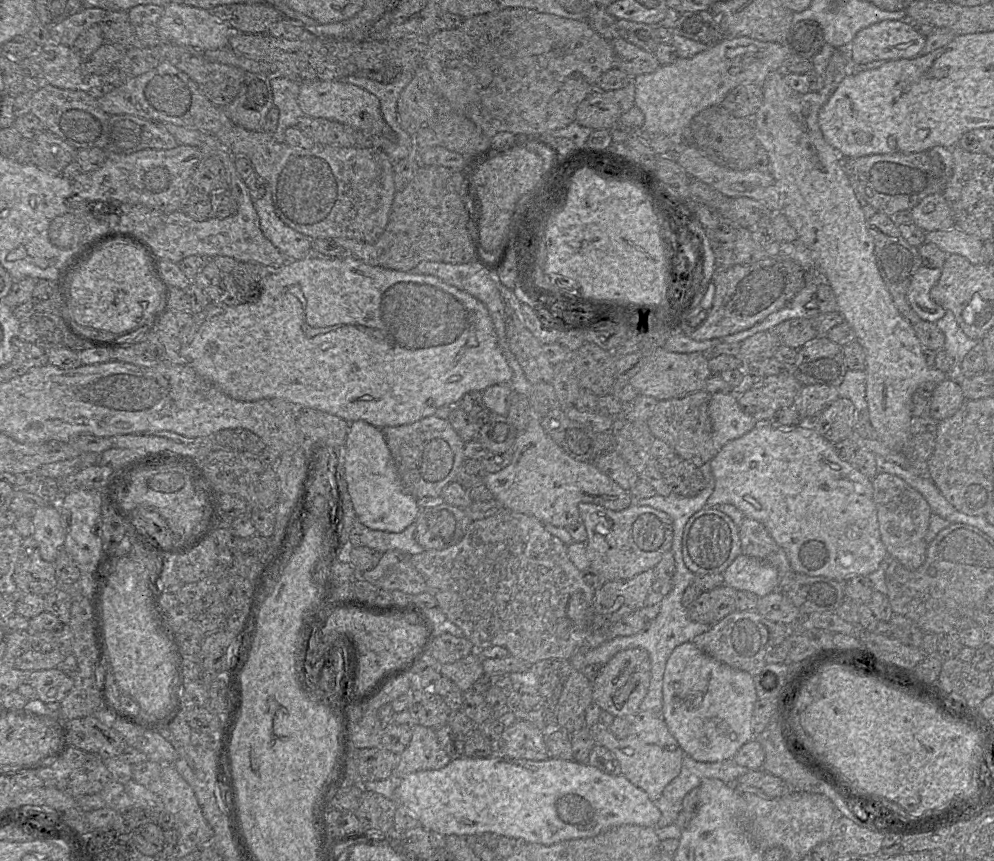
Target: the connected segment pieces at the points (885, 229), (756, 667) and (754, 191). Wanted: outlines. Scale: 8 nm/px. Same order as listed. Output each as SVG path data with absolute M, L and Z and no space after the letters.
M875 212L868 217L867 228L874 241L874 253L879 273L892 296L896 308L912 325L920 322L920 317L911 308L906 296L913 275L922 266L918 248L910 245L902 237L898 226L892 222L890 216L882 212Z
M756 610L734 611L722 620L711 626L711 628L696 636L692 643L702 652L713 659L724 663L734 669L742 670L755 677L761 673L765 667L765 657L769 650L780 645L791 632L791 627L782 623L772 622L764 618Z
M678 143L675 154L671 155L685 170L691 179L697 179L709 185L728 198L748 197L761 202L772 213L782 212L782 197L770 172L760 172L754 168L732 170L718 165L702 153L696 146L682 146Z

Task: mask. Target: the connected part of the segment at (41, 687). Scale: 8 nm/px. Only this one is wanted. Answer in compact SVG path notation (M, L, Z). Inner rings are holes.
M59 668L26 673L25 681L35 688L37 697L46 704L61 702L74 686L74 679Z

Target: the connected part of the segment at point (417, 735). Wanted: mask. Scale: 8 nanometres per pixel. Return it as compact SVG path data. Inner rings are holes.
M417 725L412 729L409 744L398 757L393 776L402 779L416 771L441 769L451 760L438 741L436 729Z

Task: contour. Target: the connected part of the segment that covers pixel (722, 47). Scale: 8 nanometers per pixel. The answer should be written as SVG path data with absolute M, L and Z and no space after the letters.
M725 36L715 45L690 58L678 58L668 65L660 65L652 73L641 74L633 79L635 85L635 105L644 114L643 128L656 134L676 138L677 134L688 127L691 120L702 110L721 105L726 95L740 84L762 84L766 77L773 71L782 70L784 60L789 53L785 43L764 42L747 36Z

